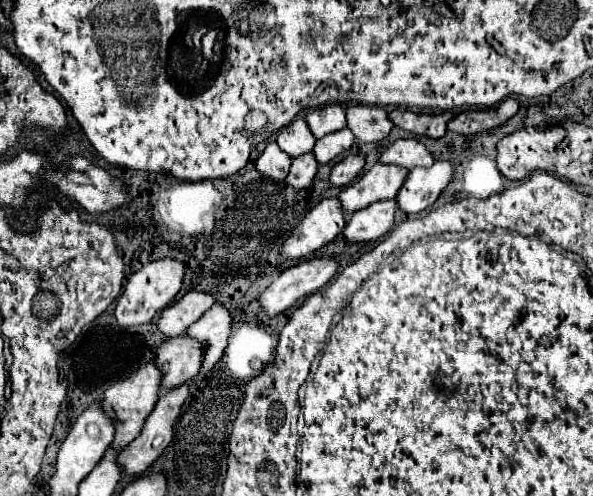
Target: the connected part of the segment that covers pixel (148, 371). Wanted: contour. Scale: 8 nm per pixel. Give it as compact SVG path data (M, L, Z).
M154 361L142 365L140 369L136 369L134 373L130 373L128 377L124 377L122 381L114 383L110 389L106 389L104 397L102 397L102 407L108 413L108 417L114 421L116 425L116 437L114 437L114 449L124 449L130 441L134 441L134 437L138 437L138 433L142 431L144 419L150 415L150 411L154 409L158 397L160 397L160 383L162 383L162 373L156 367Z

